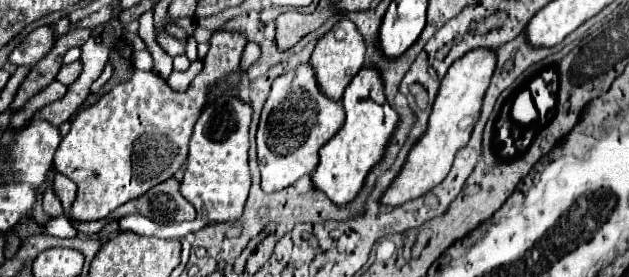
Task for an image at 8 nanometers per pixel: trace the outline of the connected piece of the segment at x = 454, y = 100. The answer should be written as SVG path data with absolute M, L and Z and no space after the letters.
M472 49L450 65L436 95L428 129L422 135L422 139L412 147L408 161L402 167L396 181L384 193L382 205L398 207L442 183L442 179L448 175L452 167L458 149L464 149L472 137L474 121L478 121L478 113L482 109L482 97L490 85L490 77L494 75L494 65L496 65L494 49Z

